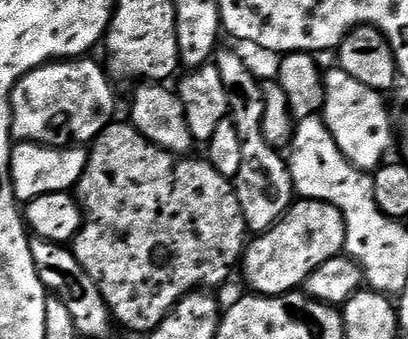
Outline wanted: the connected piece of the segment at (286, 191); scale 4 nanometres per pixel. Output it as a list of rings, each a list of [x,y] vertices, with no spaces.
[[[223,49],[215,54],[214,63],[218,67],[218,75],[222,75],[222,87],[226,87],[228,117],[240,144],[240,162],[234,184],[244,222],[248,225],[248,233],[259,235],[265,233],[271,225],[275,225],[293,205],[292,176],[281,150],[266,143],[262,135],[264,90],[261,82],[256,82],[256,77],[248,70],[247,63],[234,50]]]

